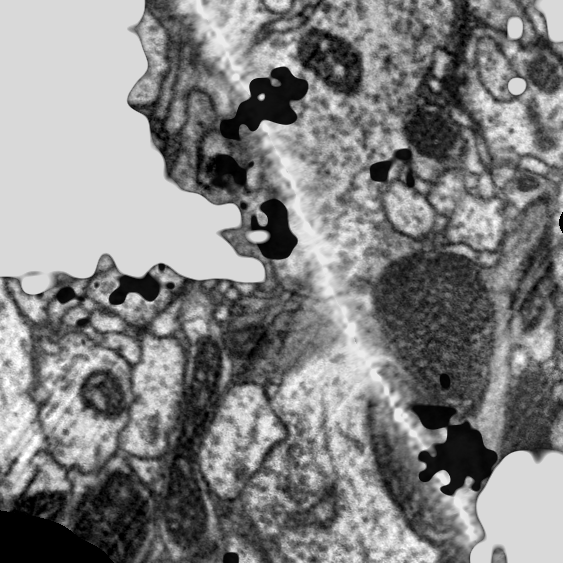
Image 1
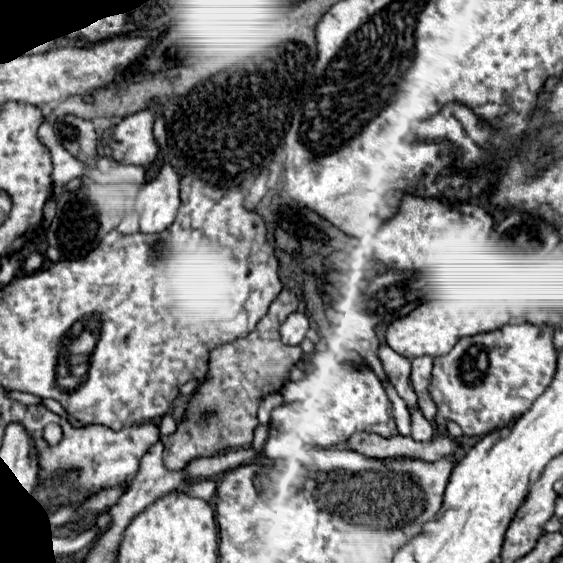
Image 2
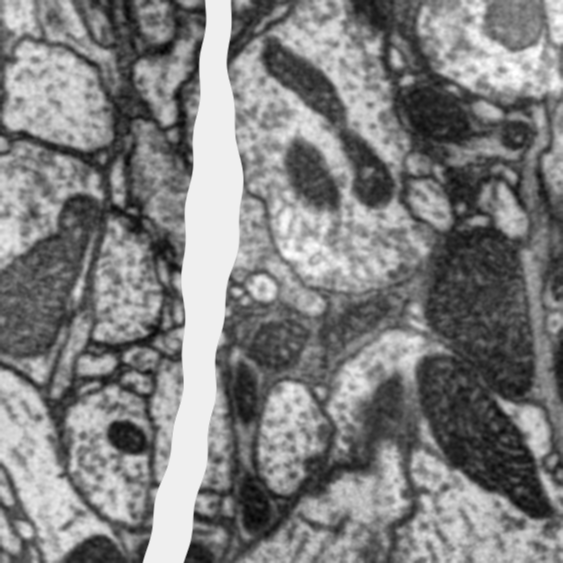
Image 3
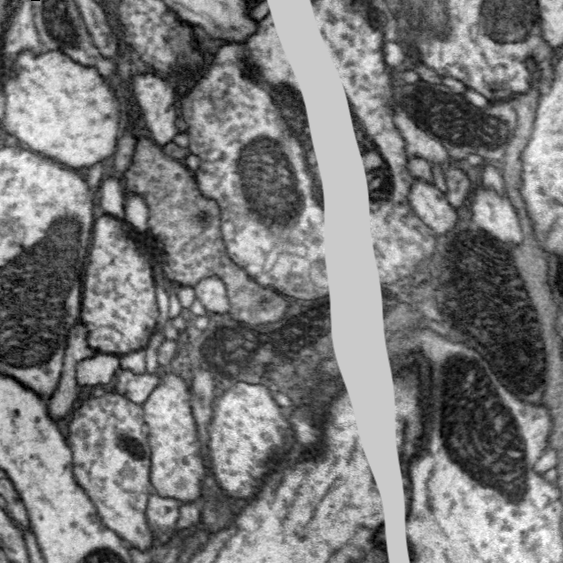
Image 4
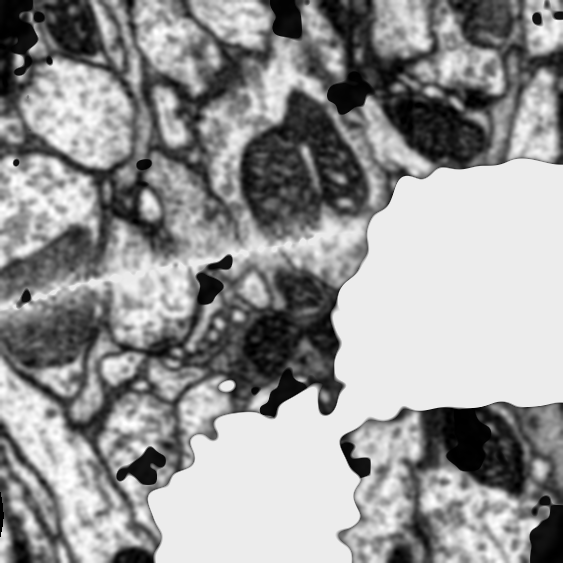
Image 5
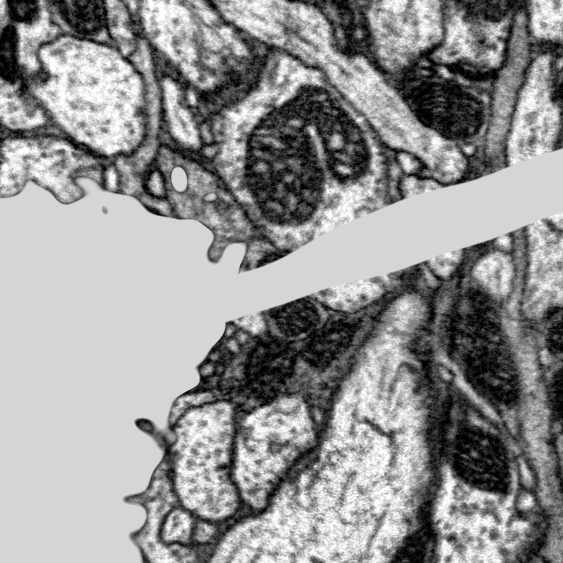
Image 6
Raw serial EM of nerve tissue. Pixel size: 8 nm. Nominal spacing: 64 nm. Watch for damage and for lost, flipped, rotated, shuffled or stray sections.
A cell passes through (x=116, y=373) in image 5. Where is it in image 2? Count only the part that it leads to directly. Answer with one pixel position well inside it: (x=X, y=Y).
(x=422, y=430)

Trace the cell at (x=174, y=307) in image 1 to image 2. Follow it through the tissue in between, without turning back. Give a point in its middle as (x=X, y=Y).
(x=399, y=368)

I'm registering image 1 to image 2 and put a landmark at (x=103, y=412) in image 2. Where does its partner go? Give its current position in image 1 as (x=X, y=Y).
(x=268, y=59)

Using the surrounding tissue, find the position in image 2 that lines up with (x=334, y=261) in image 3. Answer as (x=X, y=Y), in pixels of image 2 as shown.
(x=248, y=264)

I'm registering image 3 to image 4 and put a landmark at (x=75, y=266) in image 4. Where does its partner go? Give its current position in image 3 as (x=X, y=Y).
(x=85, y=261)

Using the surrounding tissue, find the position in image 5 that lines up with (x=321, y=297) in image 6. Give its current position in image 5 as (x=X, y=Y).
(x=325, y=273)

